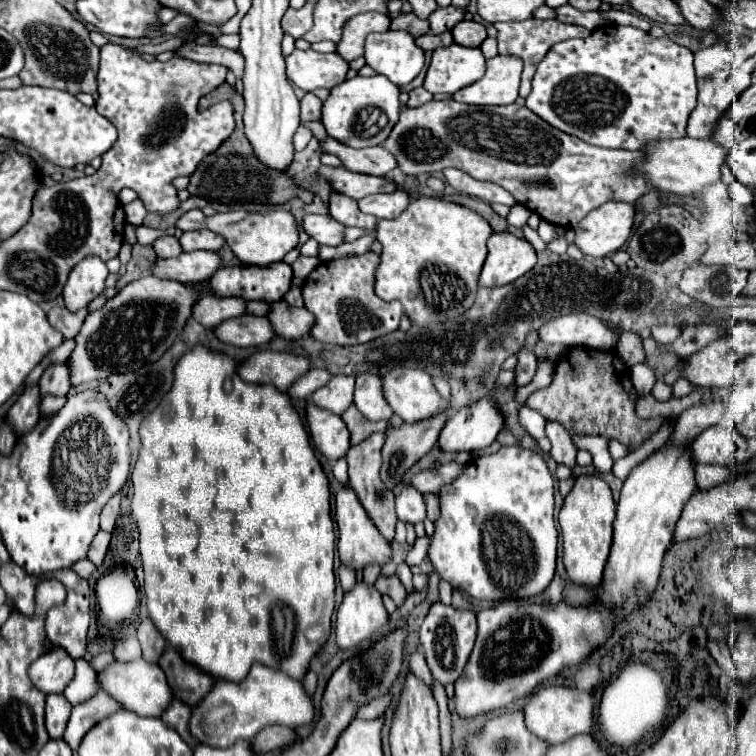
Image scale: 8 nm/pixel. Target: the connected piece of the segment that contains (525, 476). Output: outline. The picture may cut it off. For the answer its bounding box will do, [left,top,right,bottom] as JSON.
[429,445,559,601]

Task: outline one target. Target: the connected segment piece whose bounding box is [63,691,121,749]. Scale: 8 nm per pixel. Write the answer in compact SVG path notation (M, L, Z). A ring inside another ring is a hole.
M99 691L95 697L91 697L85 703L79 703L73 707L71 719L67 723L65 735L63 739L71 745L71 749L77 749L81 743L81 737L99 721L103 721L105 717L117 713L121 709L119 701L115 701L109 693Z

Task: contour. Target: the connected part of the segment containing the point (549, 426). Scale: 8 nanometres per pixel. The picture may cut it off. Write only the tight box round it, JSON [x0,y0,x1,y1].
[545,422,577,468]

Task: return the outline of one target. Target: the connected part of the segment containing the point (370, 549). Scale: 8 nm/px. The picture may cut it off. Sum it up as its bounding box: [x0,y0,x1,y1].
[337,487,393,569]

